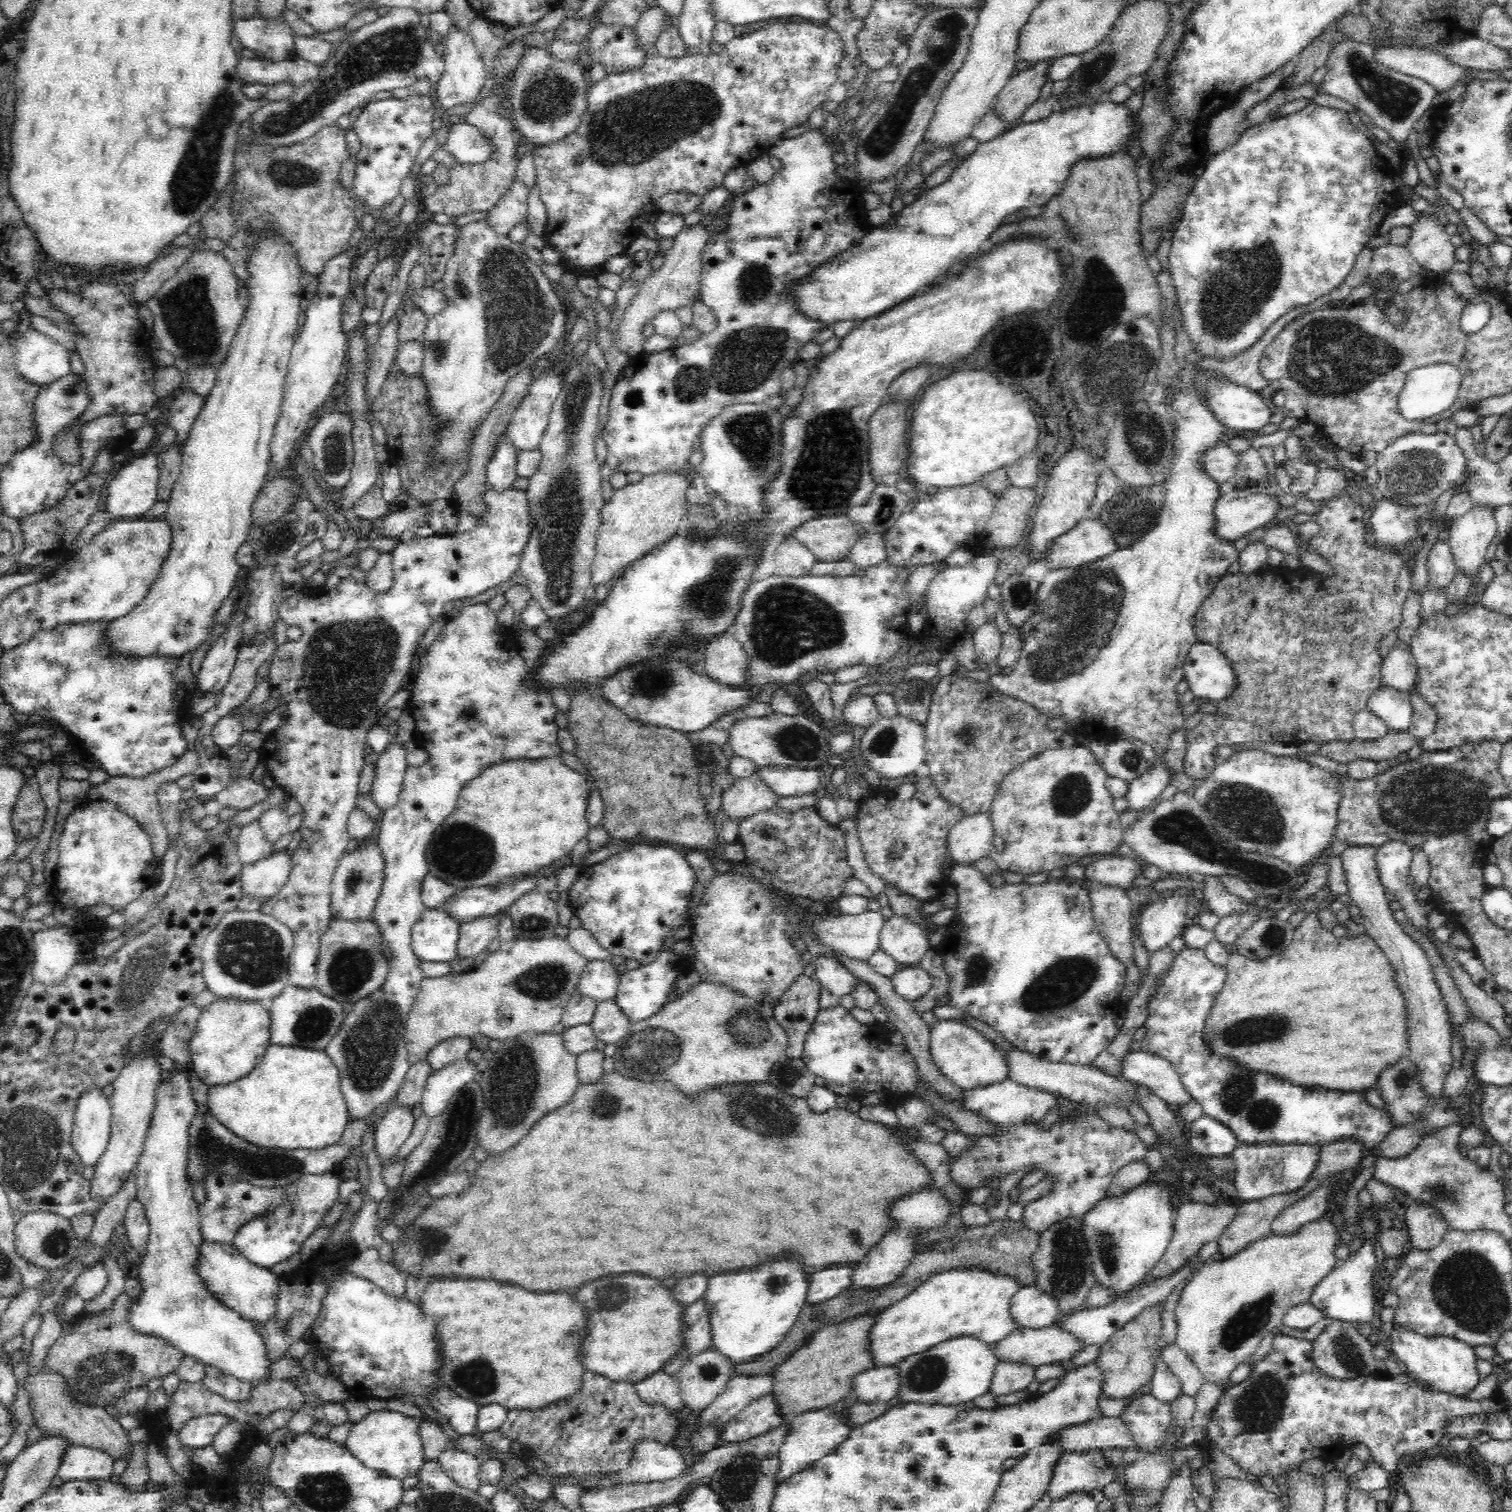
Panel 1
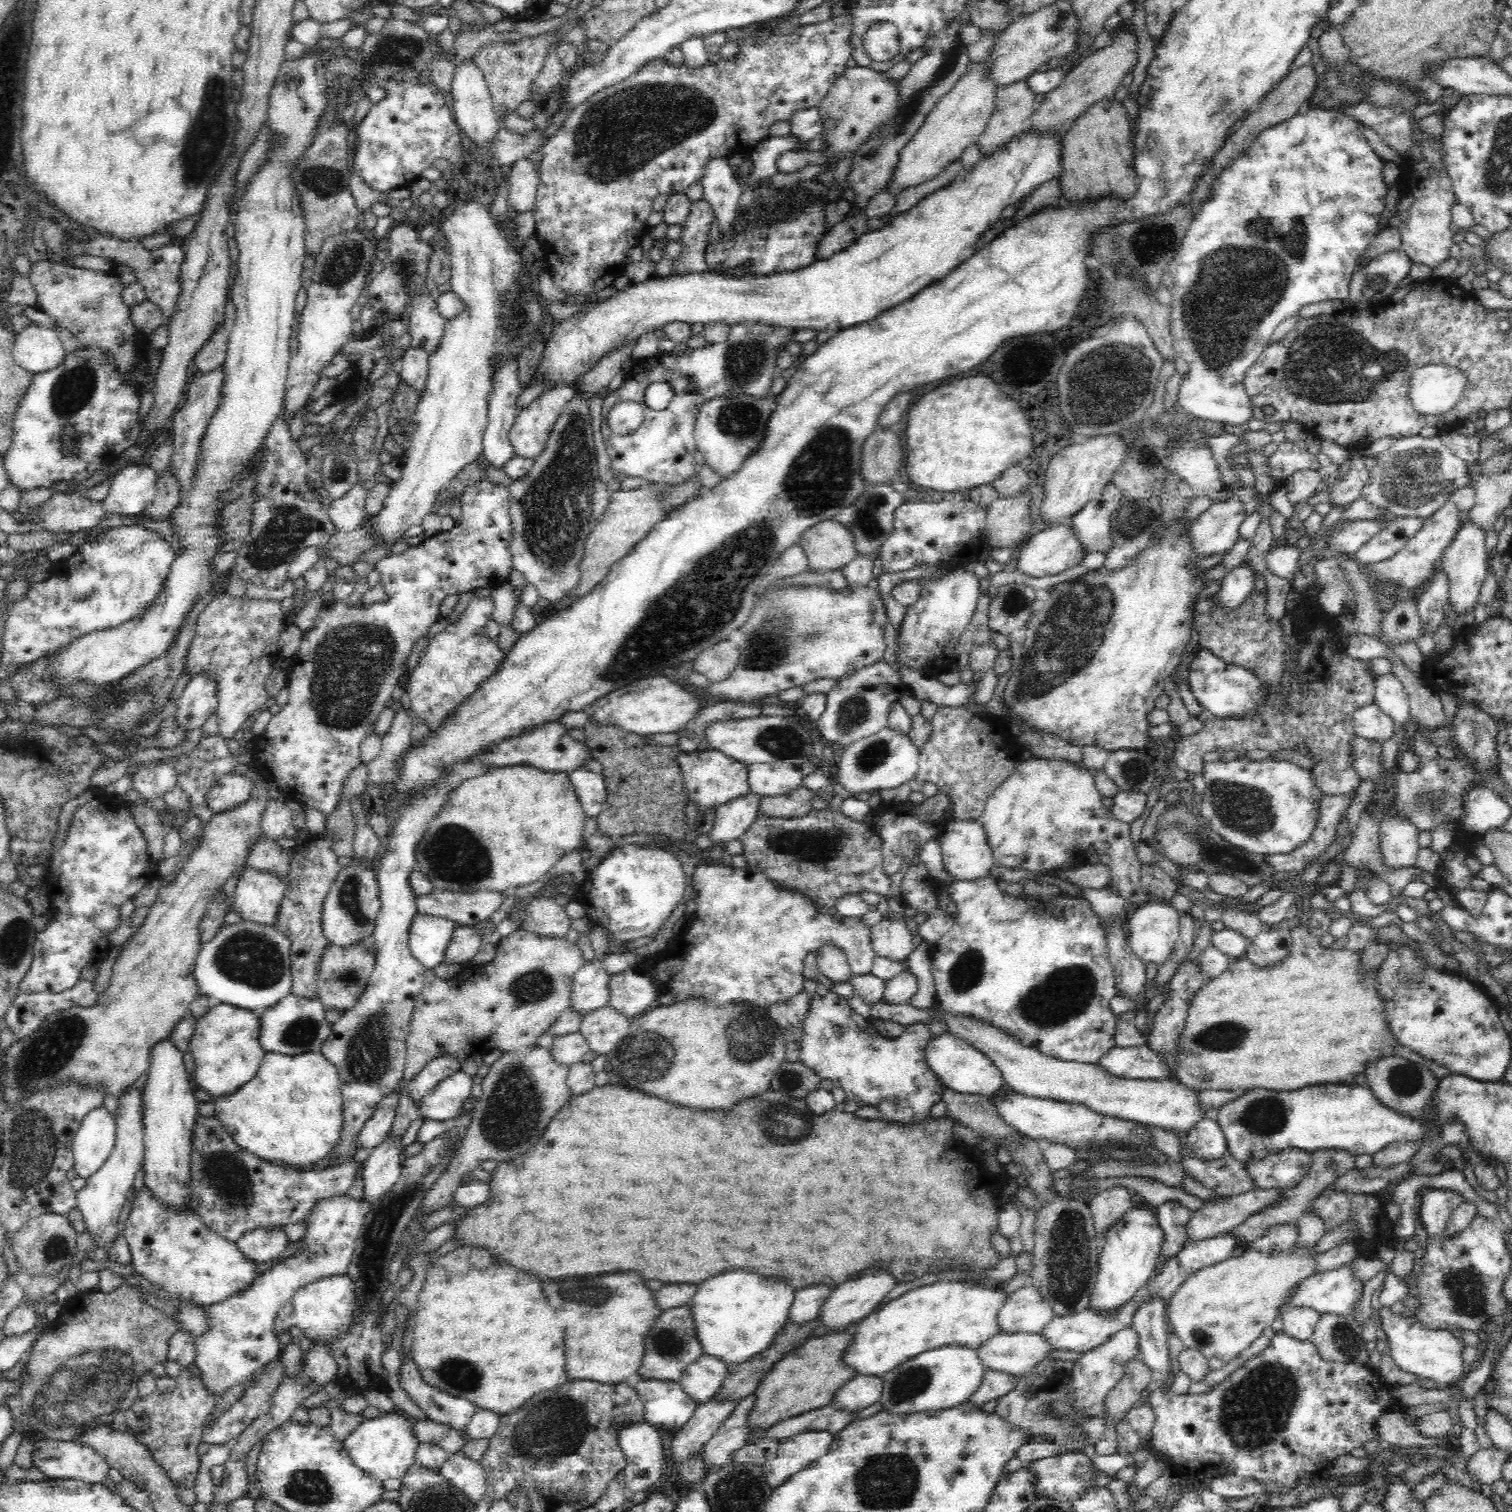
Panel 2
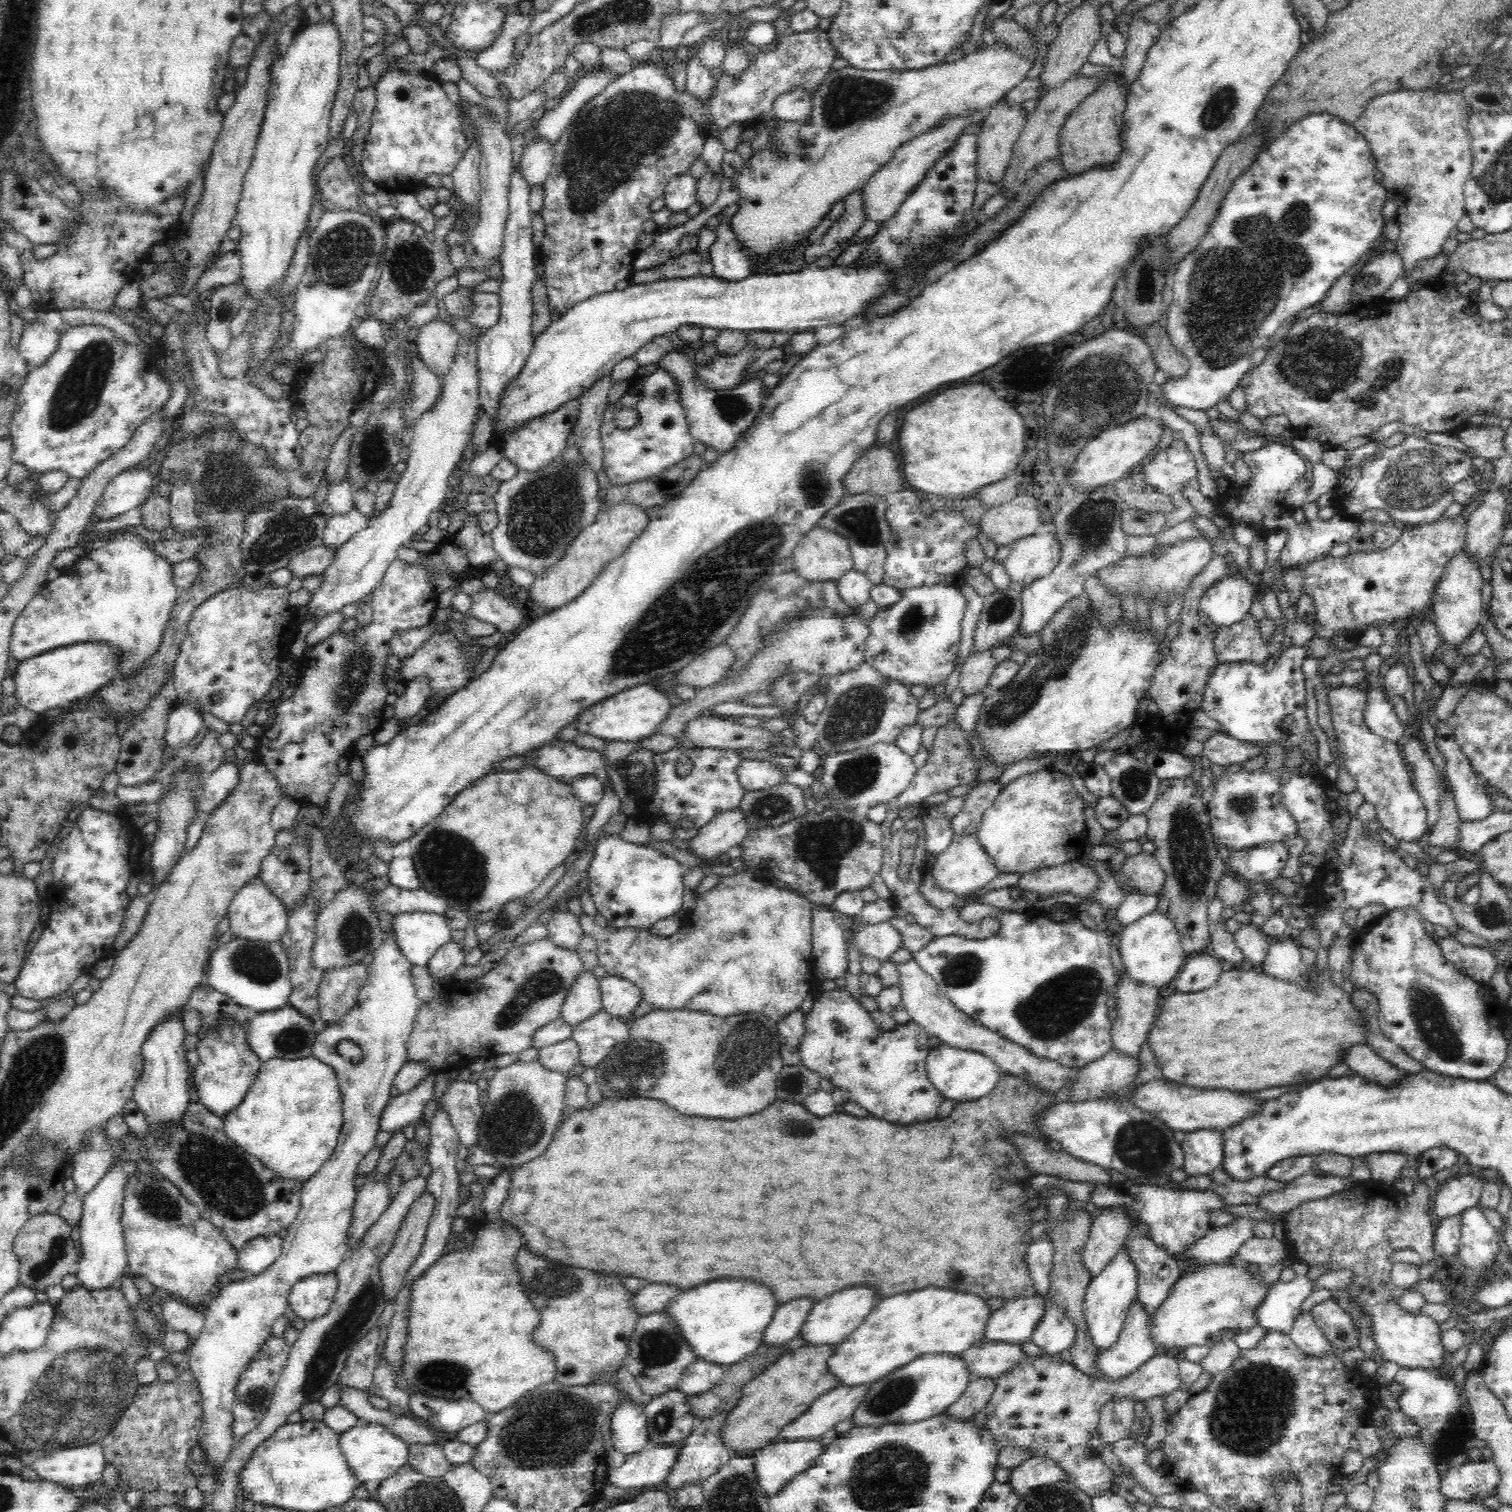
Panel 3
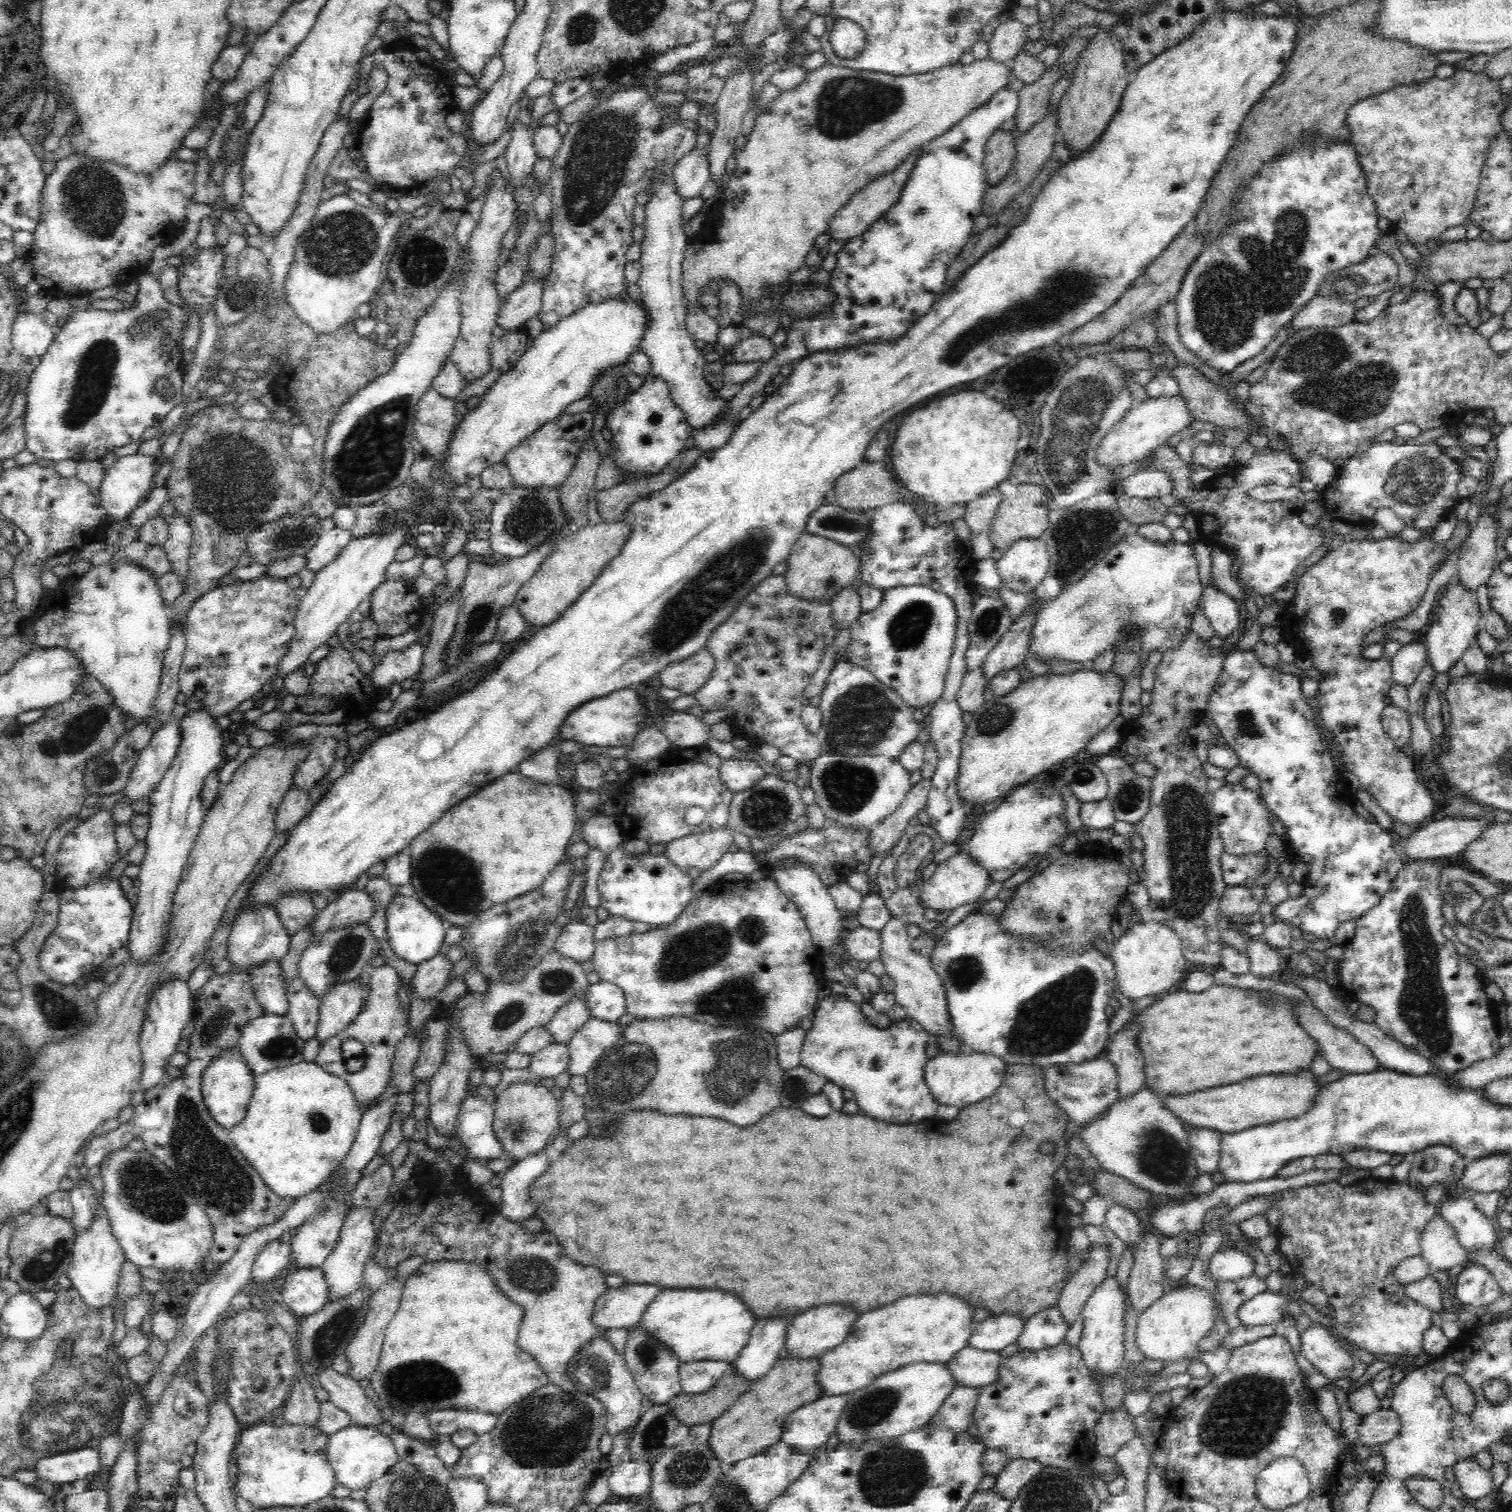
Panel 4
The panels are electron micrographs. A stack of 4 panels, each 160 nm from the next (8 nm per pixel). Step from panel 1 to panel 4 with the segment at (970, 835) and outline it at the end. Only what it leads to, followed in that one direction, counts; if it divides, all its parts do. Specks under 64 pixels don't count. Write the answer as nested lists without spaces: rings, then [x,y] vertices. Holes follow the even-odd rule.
[[[958,853],[939,864],[934,875],[921,885],[918,900],[922,908],[931,908],[937,913],[942,910],[954,910],[978,900],[991,884],[987,870],[976,864],[969,854]]]

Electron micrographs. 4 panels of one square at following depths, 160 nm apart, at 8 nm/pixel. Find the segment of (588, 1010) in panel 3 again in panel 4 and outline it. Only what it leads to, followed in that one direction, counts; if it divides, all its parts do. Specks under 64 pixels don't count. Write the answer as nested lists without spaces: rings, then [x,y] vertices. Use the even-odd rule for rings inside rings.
[[[576,996],[568,1004],[561,1006],[555,1015],[545,1024],[544,1029],[550,1033],[552,1043],[567,1045],[572,1036],[590,1018],[585,996]]]

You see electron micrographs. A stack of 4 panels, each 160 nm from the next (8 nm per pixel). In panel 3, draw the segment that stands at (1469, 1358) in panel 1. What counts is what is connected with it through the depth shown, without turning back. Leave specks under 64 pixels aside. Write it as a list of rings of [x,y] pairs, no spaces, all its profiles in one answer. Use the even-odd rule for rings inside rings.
[[[1371,1178],[1363,1182],[1356,1181],[1356,1184],[1352,1184],[1350,1188],[1326,1198],[1304,1200],[1280,1218],[1286,1231],[1282,1240],[1286,1245],[1286,1258],[1300,1261],[1308,1268],[1322,1265],[1324,1273],[1342,1269],[1352,1271],[1354,1274],[1352,1284],[1344,1290],[1330,1290],[1334,1296],[1334,1302],[1351,1317],[1353,1328],[1357,1330],[1359,1338],[1360,1320],[1364,1316],[1370,1316],[1375,1349],[1384,1361],[1395,1362],[1401,1368],[1439,1369],[1443,1365],[1445,1354],[1443,1345],[1440,1343],[1439,1324],[1421,1312],[1406,1311],[1406,1308],[1402,1308],[1399,1300],[1394,1299],[1392,1295],[1395,1289],[1391,1281],[1394,1262],[1390,1259],[1395,1252],[1410,1248],[1420,1254],[1422,1261],[1434,1259],[1434,1251],[1432,1251],[1434,1224],[1430,1219],[1430,1200],[1432,1200],[1430,1192],[1430,1187],[1424,1181],[1413,1186],[1412,1194],[1406,1194],[1396,1189],[1394,1185]]]

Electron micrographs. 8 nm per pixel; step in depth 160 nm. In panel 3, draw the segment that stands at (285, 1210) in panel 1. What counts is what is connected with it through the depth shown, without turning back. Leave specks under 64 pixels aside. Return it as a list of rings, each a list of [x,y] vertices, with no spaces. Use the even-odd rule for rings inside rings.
[[[278,1235],[249,1240],[238,1252],[236,1268],[258,1276],[280,1256],[283,1239]]]

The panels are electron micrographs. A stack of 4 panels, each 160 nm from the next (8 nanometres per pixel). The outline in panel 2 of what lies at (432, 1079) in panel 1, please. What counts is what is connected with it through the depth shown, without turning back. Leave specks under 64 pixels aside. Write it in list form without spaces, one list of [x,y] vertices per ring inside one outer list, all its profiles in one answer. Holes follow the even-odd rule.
[[[461,1070],[452,1073],[421,1100],[421,1117],[444,1122],[459,1116],[472,1090],[471,1076]]]

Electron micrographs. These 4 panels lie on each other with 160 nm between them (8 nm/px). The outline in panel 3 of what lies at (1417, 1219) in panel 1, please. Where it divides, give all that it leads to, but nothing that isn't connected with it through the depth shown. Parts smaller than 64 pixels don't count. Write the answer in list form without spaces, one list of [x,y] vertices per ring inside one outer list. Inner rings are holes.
[[[1477,1172],[1446,1180],[1440,1184],[1440,1189],[1435,1195],[1434,1214],[1441,1220],[1448,1219],[1452,1216],[1456,1217],[1466,1208],[1477,1206],[1486,1181]]]

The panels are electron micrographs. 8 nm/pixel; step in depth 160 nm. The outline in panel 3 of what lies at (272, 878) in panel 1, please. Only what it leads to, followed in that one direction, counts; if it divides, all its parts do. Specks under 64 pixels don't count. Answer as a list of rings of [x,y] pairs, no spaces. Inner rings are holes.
[[[258,876],[236,893],[227,910],[229,931],[233,939],[252,942],[281,941],[281,936],[287,932],[288,915],[282,901],[276,895],[272,895],[272,891],[261,882]]]

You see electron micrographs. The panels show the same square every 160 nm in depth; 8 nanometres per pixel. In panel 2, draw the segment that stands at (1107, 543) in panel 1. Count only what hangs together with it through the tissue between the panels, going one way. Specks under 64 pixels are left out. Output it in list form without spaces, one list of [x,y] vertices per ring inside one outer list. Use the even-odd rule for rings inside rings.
[[[1070,527],[1046,528],[1022,543],[1014,568],[1044,578],[1074,568],[1083,559],[1084,549]]]

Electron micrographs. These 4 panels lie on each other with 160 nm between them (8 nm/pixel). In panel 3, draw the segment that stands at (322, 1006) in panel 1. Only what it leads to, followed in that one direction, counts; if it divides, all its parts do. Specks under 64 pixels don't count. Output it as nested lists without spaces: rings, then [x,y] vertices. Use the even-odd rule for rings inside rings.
[[[288,1004],[284,1008],[270,1012],[261,1012],[246,1024],[246,1040],[260,1062],[278,1057],[284,1060],[298,1060],[311,1055],[316,1034],[312,1028],[312,1019],[300,1015],[298,1009]]]

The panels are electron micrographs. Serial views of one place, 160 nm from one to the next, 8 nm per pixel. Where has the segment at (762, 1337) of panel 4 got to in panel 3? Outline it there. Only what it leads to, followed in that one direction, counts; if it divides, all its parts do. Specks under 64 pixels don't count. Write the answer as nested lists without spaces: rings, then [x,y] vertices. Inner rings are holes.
[[[810,1298],[792,1300],[788,1304],[777,1306],[771,1322],[763,1332],[763,1338],[760,1339],[762,1346],[767,1346],[772,1350],[785,1348],[790,1340],[799,1336],[799,1331],[810,1313],[810,1308],[812,1308]]]

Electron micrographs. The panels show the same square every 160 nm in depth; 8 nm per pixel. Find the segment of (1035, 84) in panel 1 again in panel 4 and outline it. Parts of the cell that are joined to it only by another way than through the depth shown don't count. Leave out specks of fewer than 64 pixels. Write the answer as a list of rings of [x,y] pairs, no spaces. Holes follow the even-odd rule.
[[[1012,132],[993,133],[992,138],[985,144],[983,167],[986,171],[988,186],[997,185],[1012,168],[1016,156],[1015,142]]]

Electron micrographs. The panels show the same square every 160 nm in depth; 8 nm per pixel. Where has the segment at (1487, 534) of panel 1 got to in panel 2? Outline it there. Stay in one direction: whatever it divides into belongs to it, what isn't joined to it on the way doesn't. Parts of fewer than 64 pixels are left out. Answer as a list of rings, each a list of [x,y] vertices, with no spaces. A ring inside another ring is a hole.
[[[1466,518],[1440,558],[1439,567],[1444,569],[1448,577],[1448,604],[1456,612],[1456,616],[1468,615],[1478,606],[1479,592],[1488,572],[1485,537],[1486,533],[1474,521]]]

